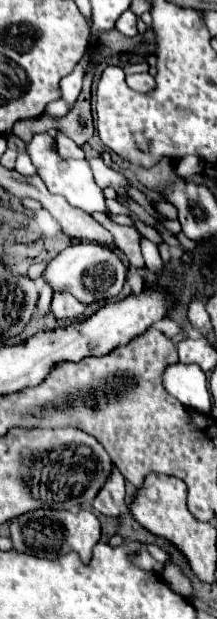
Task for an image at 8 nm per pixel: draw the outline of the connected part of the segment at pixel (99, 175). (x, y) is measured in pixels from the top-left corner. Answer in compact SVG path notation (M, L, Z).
M92 157L92 159L88 159L88 163L90 163L90 169L94 173L94 181L98 181L98 187L114 187L118 191L118 195L128 199L126 191L122 189L124 185L128 185L128 179L124 177L124 173L106 167L102 157Z

